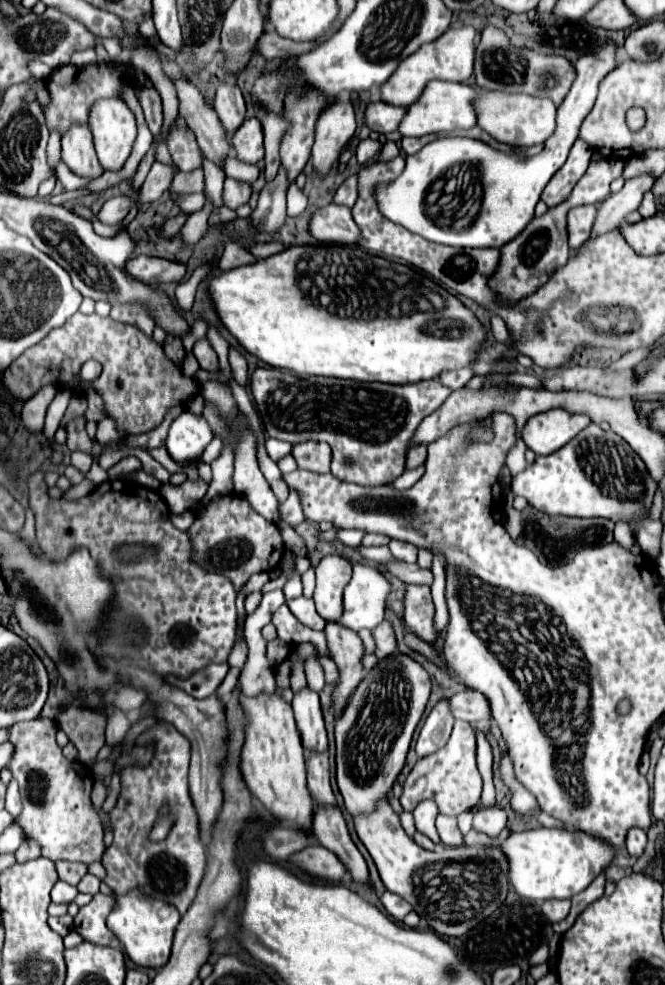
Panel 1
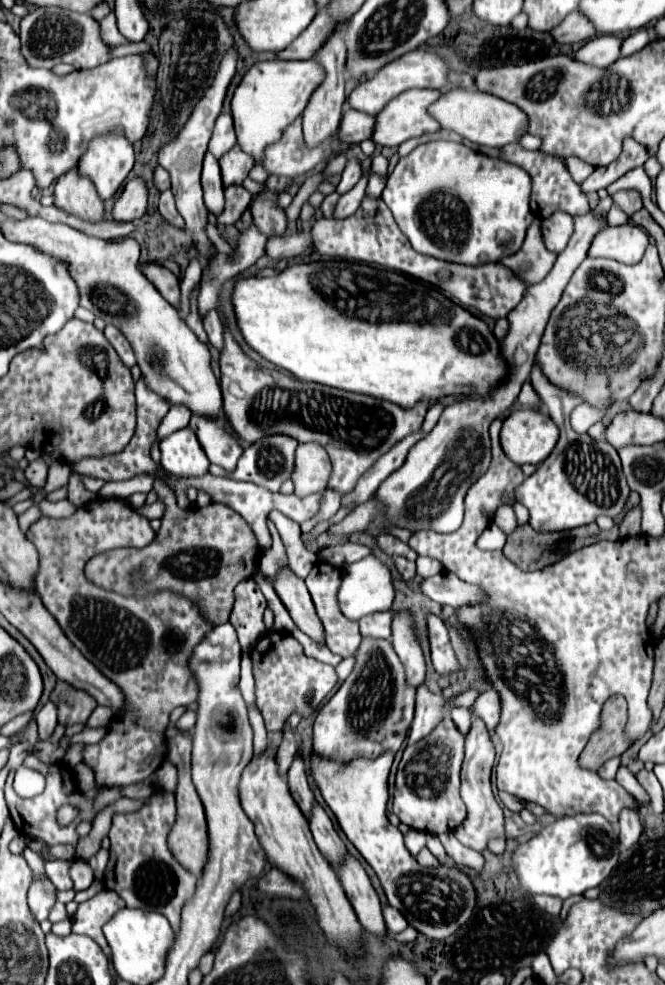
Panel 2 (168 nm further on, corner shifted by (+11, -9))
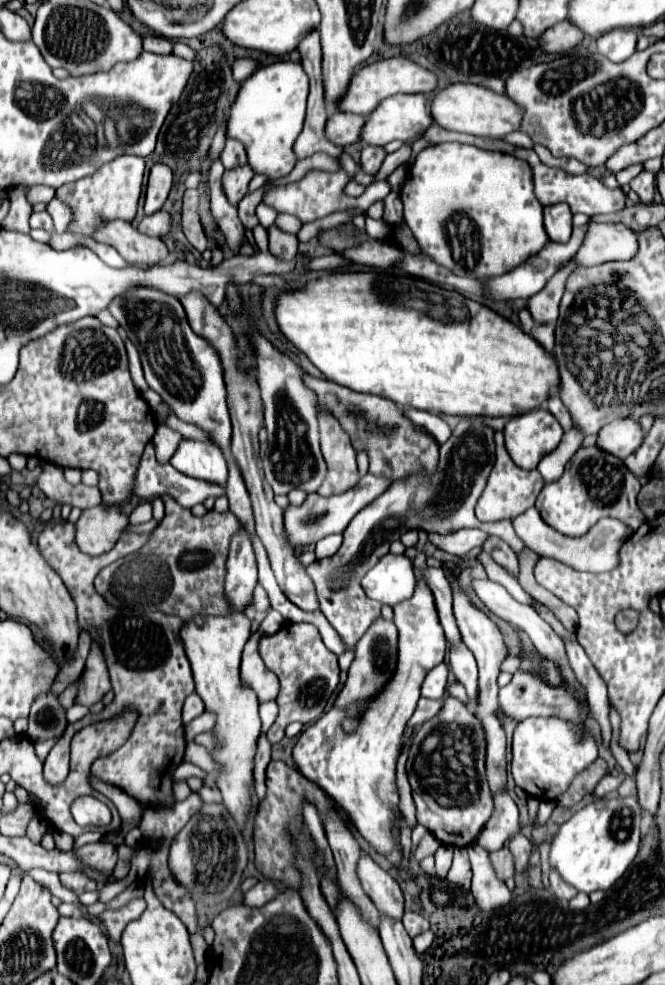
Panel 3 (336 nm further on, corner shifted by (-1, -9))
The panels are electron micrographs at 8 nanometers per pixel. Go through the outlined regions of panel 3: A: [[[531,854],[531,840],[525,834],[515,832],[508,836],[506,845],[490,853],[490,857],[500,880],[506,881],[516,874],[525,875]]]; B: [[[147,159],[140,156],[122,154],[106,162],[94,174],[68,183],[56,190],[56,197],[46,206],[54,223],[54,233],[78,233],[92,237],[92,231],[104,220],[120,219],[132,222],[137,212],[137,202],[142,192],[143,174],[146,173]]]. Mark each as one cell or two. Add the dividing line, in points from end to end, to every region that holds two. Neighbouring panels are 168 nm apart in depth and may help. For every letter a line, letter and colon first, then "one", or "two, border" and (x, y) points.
A: two, border (506, 844), (512, 854), (516, 873)
B: two, border (56, 197), (62, 199), (73, 211), (73, 221), (69, 225), (70, 230)

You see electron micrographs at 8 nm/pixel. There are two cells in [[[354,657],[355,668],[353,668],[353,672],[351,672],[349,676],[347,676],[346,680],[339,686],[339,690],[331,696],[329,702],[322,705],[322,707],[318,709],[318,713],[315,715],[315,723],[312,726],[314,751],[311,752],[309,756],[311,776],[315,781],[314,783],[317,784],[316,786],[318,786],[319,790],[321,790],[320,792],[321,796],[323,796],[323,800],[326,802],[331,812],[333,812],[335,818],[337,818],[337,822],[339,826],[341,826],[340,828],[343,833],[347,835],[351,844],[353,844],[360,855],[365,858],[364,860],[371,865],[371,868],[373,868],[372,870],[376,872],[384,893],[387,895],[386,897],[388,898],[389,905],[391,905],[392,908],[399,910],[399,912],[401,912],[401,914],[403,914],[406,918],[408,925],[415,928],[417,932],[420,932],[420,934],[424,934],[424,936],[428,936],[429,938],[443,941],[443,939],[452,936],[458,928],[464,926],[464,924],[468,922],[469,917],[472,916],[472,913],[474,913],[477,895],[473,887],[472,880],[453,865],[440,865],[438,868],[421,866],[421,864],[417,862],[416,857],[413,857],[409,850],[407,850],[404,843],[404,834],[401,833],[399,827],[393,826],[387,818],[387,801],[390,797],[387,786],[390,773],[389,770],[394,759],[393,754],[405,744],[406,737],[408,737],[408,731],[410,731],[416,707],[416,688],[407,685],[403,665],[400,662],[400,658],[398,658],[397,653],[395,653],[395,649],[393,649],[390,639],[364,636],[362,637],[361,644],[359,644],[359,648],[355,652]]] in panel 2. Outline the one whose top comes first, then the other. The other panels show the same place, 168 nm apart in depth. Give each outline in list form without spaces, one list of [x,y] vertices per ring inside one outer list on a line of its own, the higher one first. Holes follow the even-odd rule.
[[[364,636],[354,657],[353,672],[331,696],[329,702],[318,709],[312,726],[314,751],[335,761],[352,760],[355,757],[375,757],[384,752],[396,753],[405,744],[416,707],[416,688],[407,685],[403,665],[390,639]]]
[[[313,751],[309,756],[311,776],[321,796],[333,812],[341,830],[365,858],[387,895],[388,903],[403,914],[408,925],[420,934],[443,941],[464,926],[474,913],[476,893],[472,880],[453,865],[438,868],[421,866],[407,850],[404,834],[387,818],[388,777],[394,755],[355,757],[335,761]]]

